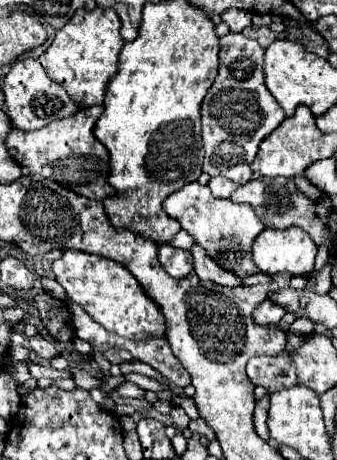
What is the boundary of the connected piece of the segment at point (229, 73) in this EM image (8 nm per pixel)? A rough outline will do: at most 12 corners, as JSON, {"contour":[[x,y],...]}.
{"contour":[[219,38],[201,106],[203,172],[245,184],[285,120],[263,48]]}

